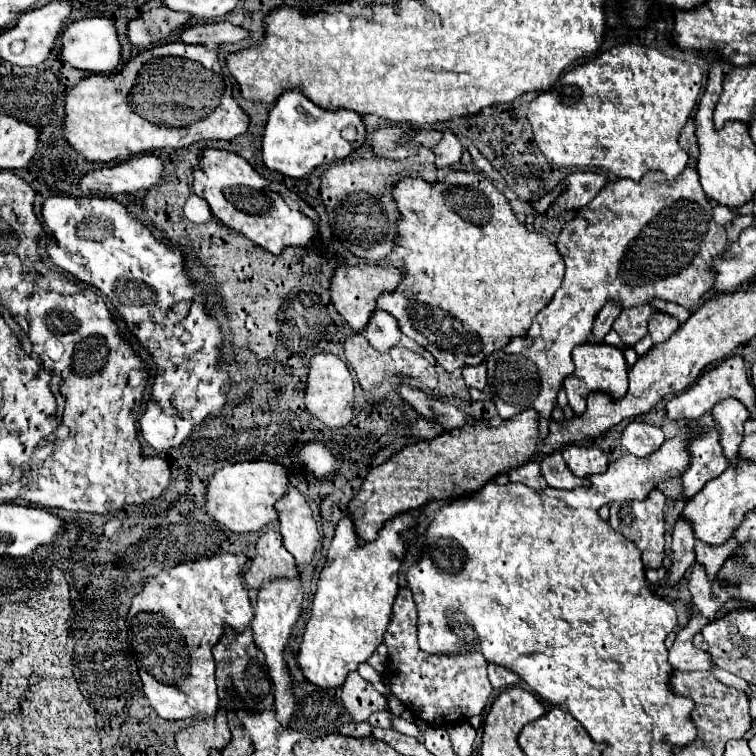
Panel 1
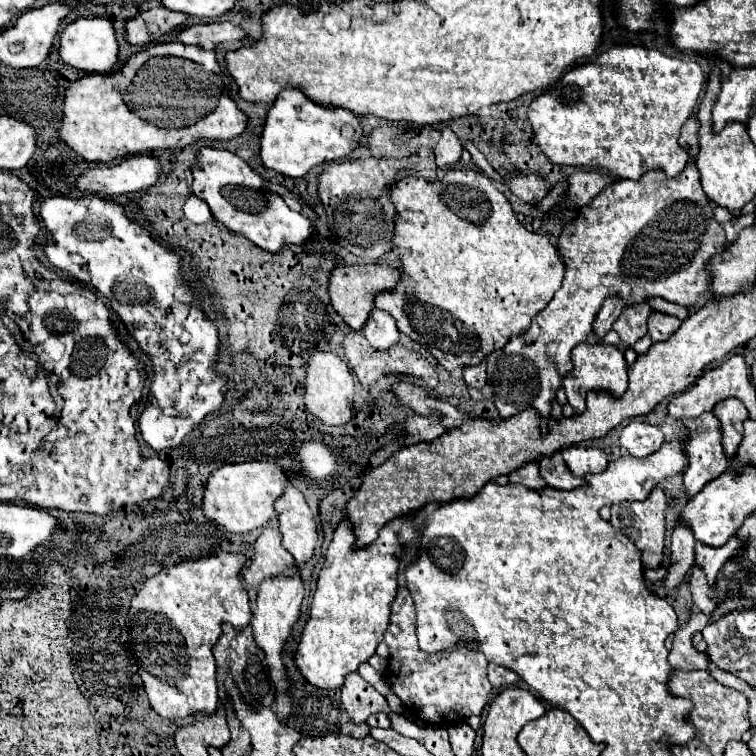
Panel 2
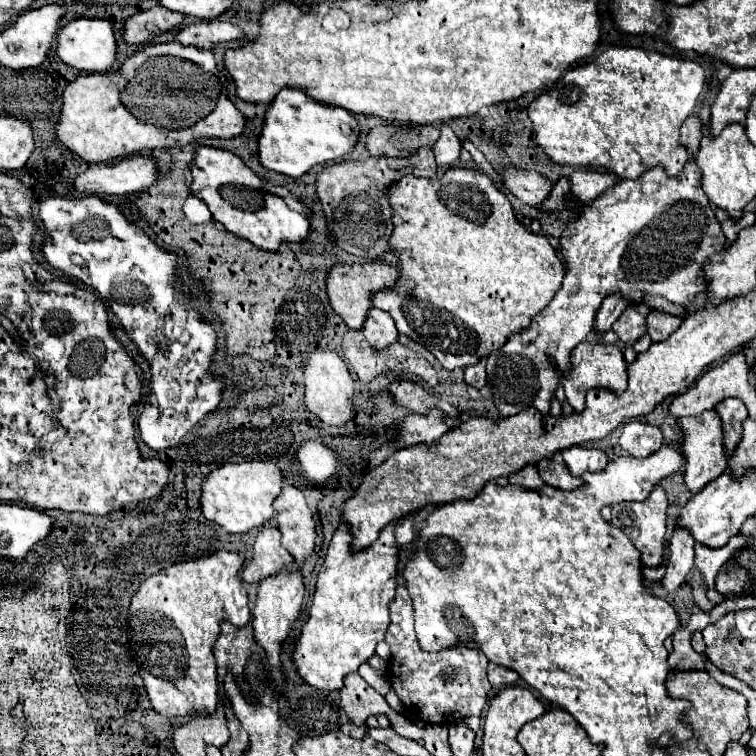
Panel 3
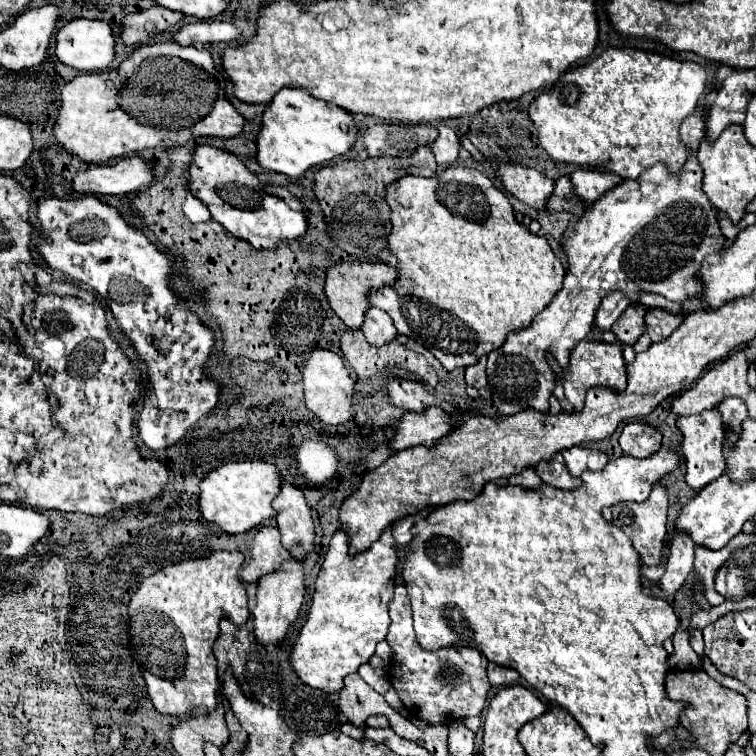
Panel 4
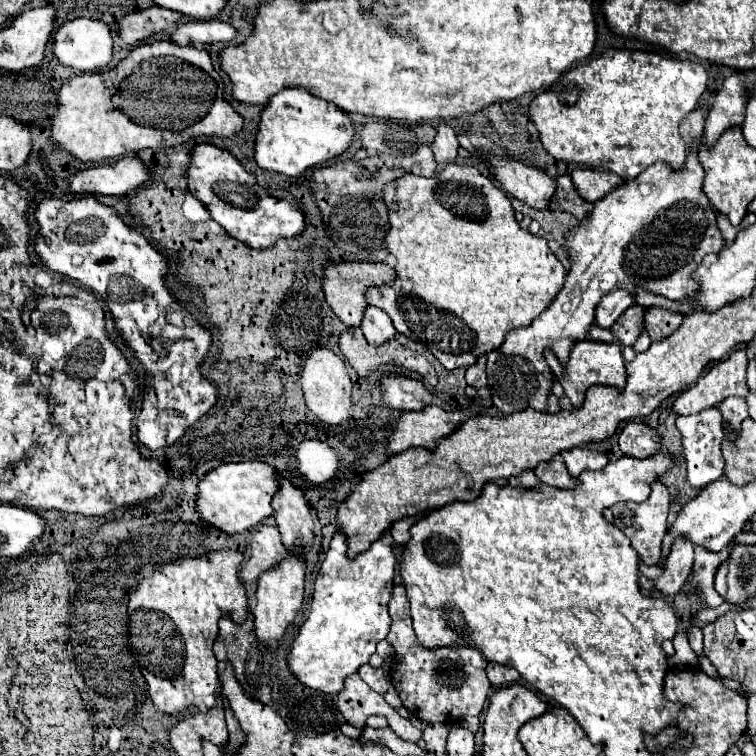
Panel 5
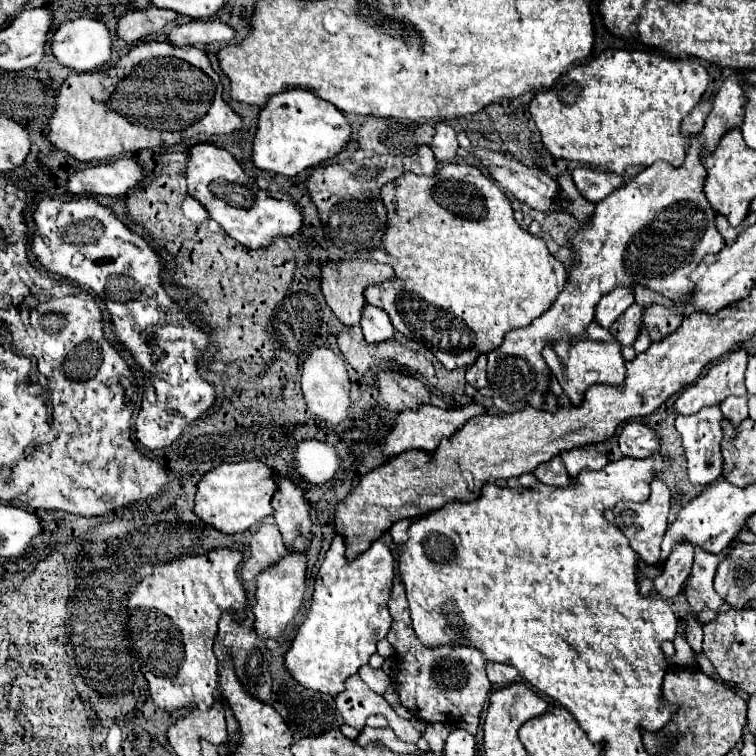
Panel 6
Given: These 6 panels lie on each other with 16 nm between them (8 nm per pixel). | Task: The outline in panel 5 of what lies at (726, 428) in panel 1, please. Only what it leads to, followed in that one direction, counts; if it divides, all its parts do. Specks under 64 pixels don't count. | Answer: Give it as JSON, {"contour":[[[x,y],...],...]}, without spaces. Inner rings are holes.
{"contour":[[[726,398],[724,402],[720,402],[720,412],[722,412],[724,420],[728,424],[732,424],[732,428],[736,428],[736,430],[742,424],[742,420],[748,418],[748,406],[744,400],[746,398]]]}

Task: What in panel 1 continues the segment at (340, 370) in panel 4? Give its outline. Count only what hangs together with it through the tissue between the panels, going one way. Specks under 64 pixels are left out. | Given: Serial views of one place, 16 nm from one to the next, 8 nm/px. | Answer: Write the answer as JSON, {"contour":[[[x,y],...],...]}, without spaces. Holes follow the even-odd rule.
{"contour":[[[330,352],[314,354],[308,366],[304,400],[308,412],[314,414],[318,420],[322,420],[326,426],[346,426],[352,420],[352,408],[354,408],[354,380],[350,376],[346,362]]]}

